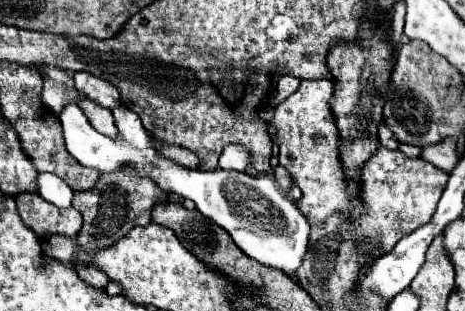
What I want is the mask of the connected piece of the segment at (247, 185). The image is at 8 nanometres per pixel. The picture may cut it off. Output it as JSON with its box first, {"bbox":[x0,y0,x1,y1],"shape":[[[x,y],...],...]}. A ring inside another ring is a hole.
{"bbox":[42,66,310,276],"shape":[[[46,66],[46,78],[42,86],[42,104],[50,108],[54,114],[60,114],[60,122],[64,128],[64,142],[70,156],[84,168],[94,168],[98,172],[114,172],[120,166],[132,166],[138,170],[138,174],[148,174],[158,182],[164,190],[180,194],[182,198],[190,198],[196,208],[216,222],[220,228],[224,228],[234,244],[250,258],[260,262],[262,266],[276,268],[284,272],[286,276],[296,276],[296,270],[300,268],[306,252],[308,252],[308,236],[310,236],[310,222],[300,214],[298,206],[280,192],[276,182],[268,176],[250,176],[236,170],[188,170],[182,166],[174,166],[174,162],[168,162],[162,158],[162,154],[156,154],[150,144],[150,136],[144,130],[140,118],[130,112],[126,106],[117,106],[112,110],[115,117],[116,128],[120,130],[118,138],[108,138],[100,132],[96,132],[84,112],[78,106],[82,100],[80,92],[76,88],[66,88],[62,82],[72,86],[72,74],[64,72],[56,66]]]}

